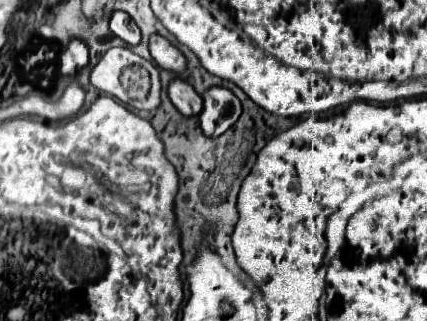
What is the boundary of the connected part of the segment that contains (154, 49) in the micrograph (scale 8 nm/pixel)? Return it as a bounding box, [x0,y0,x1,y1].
[150,35,186,75]

